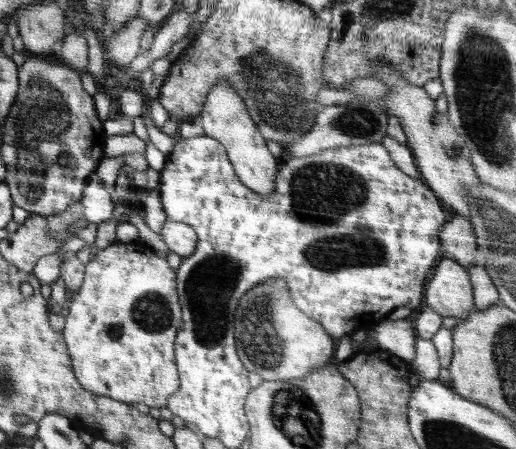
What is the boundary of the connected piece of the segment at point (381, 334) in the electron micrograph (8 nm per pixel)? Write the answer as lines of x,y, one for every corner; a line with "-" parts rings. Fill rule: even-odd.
386,319
368,331
368,335
374,337
378,349
390,351
398,358
409,364
415,357
415,328
408,319
397,319
392,321

